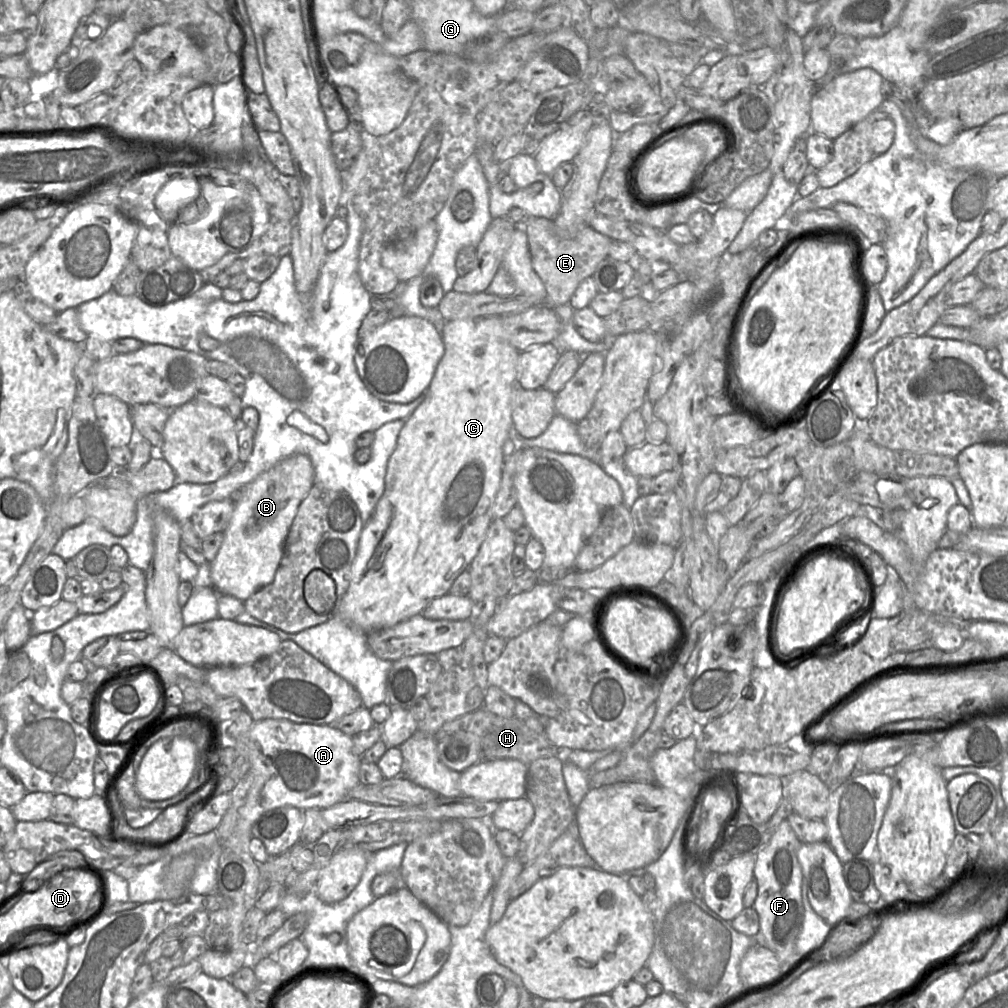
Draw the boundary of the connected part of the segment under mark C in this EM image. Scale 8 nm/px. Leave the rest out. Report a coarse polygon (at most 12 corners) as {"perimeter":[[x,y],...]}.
{"perimeter":[[501,316],[446,321],[339,615],[421,614],[477,555],[513,429]]}

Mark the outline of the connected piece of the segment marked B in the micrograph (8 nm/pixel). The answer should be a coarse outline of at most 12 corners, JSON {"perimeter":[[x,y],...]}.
{"perimeter":[[294,454],[240,490],[210,562],[218,594],[273,581],[314,468]]}

